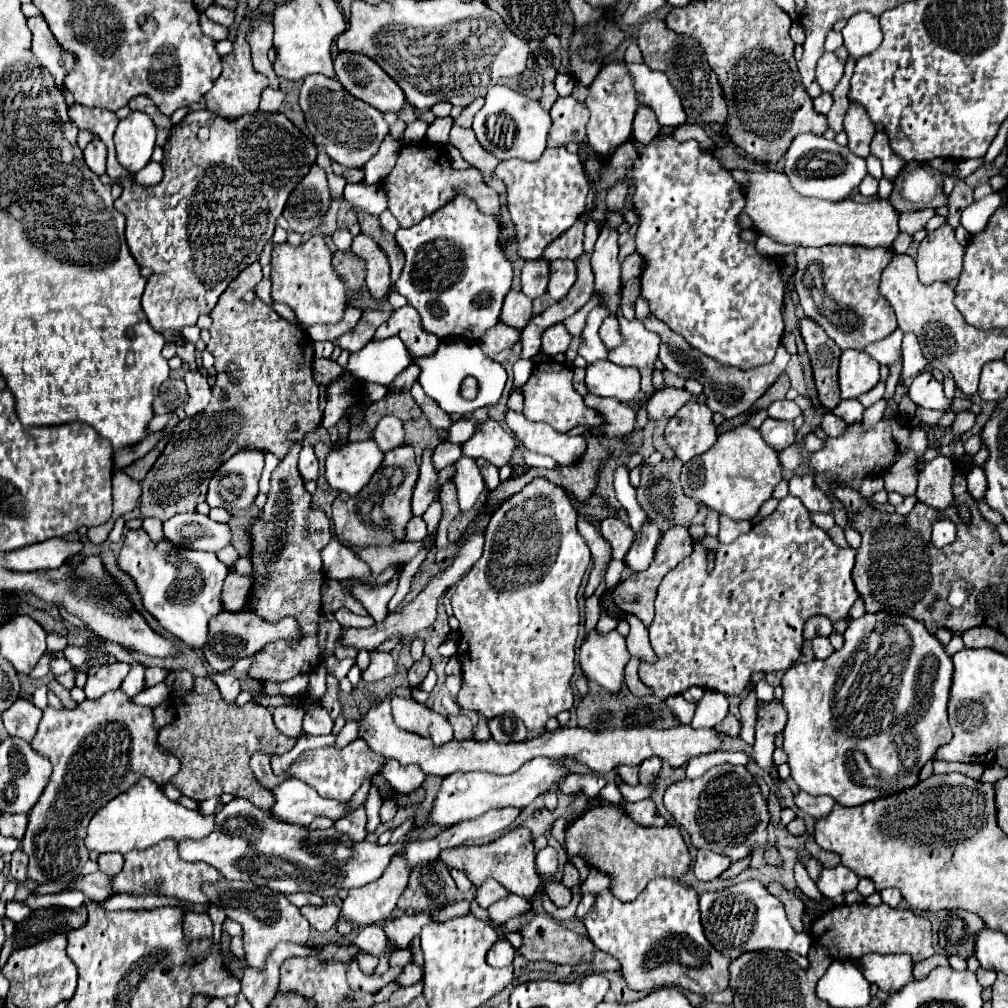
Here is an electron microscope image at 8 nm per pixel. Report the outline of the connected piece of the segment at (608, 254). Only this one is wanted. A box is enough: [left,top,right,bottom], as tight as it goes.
[591,210,625,314]

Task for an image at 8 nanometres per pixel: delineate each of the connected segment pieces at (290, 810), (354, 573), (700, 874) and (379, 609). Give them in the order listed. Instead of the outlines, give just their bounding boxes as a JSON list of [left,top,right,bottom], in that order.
[[271,778,351,826],[321,537,373,584],[693,850,729,880],[353,572,401,622]]

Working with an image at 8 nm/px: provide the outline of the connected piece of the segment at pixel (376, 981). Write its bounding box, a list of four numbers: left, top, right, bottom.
[347,960,405,992]

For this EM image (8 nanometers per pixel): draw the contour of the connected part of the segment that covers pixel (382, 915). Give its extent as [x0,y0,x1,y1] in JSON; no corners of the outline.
[341,856,407,926]

